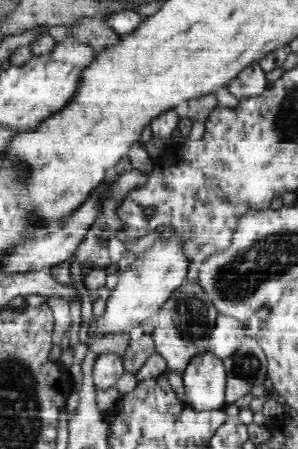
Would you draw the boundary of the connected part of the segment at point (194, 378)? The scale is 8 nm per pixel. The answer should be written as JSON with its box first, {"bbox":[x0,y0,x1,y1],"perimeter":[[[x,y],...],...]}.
{"bbox":[180,351,226,409],"perimeter":[[[209,351],[195,356],[180,374],[192,409],[225,409],[226,369],[220,357]]]}

